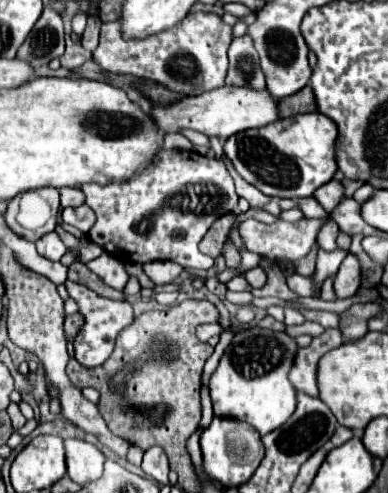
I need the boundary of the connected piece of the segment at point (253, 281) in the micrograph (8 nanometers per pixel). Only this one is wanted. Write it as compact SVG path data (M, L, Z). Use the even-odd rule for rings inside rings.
M254 267L254 269L246 271L246 273L242 273L242 277L244 277L252 287L262 287L262 285L266 283L266 273L264 273L262 267Z

